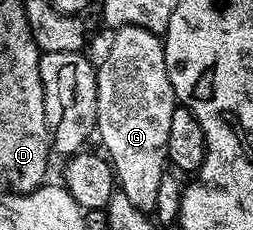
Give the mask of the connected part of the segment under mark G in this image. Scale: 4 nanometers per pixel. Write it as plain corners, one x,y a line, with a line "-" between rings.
124,25
113,37
109,57
98,68
97,135
107,149
120,190
135,207
150,214
158,205
159,184
169,165
167,142
177,100
158,34

